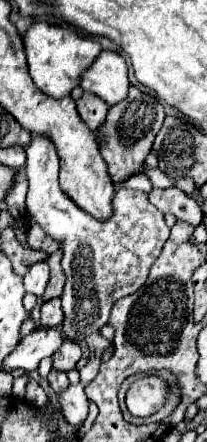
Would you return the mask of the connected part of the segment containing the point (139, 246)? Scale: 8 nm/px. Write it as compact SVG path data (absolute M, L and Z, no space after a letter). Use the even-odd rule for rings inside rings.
M33 137L27 145L25 173L29 181L27 213L39 223L39 227L59 243L63 251L65 289L63 301L63 335L75 343L83 343L91 331L99 331L107 321L111 307L125 295L131 295L143 287L147 275L157 261L167 237L169 227L163 213L149 203L147 193L119 187L113 197L113 213L109 219L99 221L69 199L57 181L59 157L55 147L45 137Z

